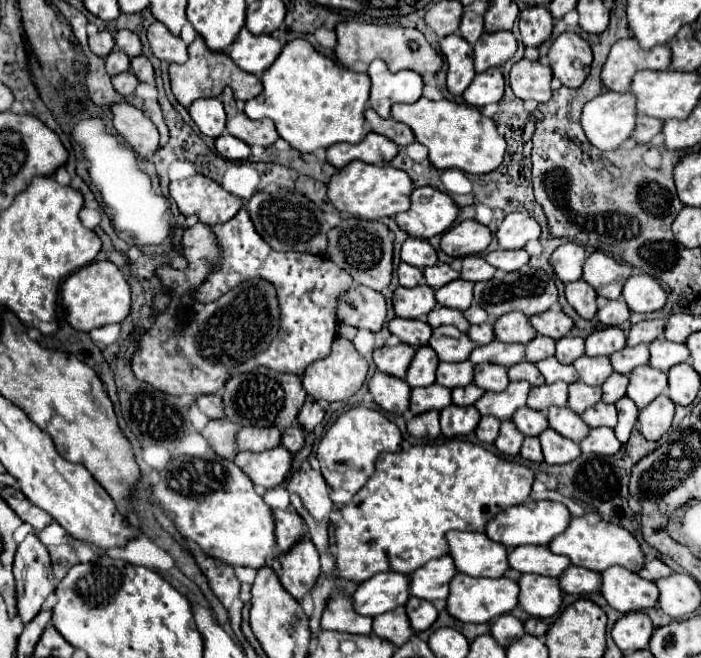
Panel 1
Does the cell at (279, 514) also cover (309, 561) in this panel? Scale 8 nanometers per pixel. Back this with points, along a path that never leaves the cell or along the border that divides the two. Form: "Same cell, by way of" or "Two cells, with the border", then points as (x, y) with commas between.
Two cells, with the border (276, 554), (283, 554), (285, 553), (285, 551), (290, 551), (291, 547), (295, 545), (295, 543), (298, 543), (307, 534)

